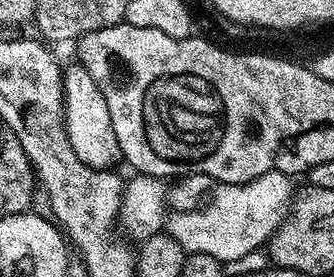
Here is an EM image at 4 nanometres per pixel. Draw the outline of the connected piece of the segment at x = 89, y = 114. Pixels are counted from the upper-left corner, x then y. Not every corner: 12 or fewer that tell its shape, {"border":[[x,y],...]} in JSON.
{"border":[[78,64],[64,69],[63,125],[77,160],[123,162],[109,104]]}

